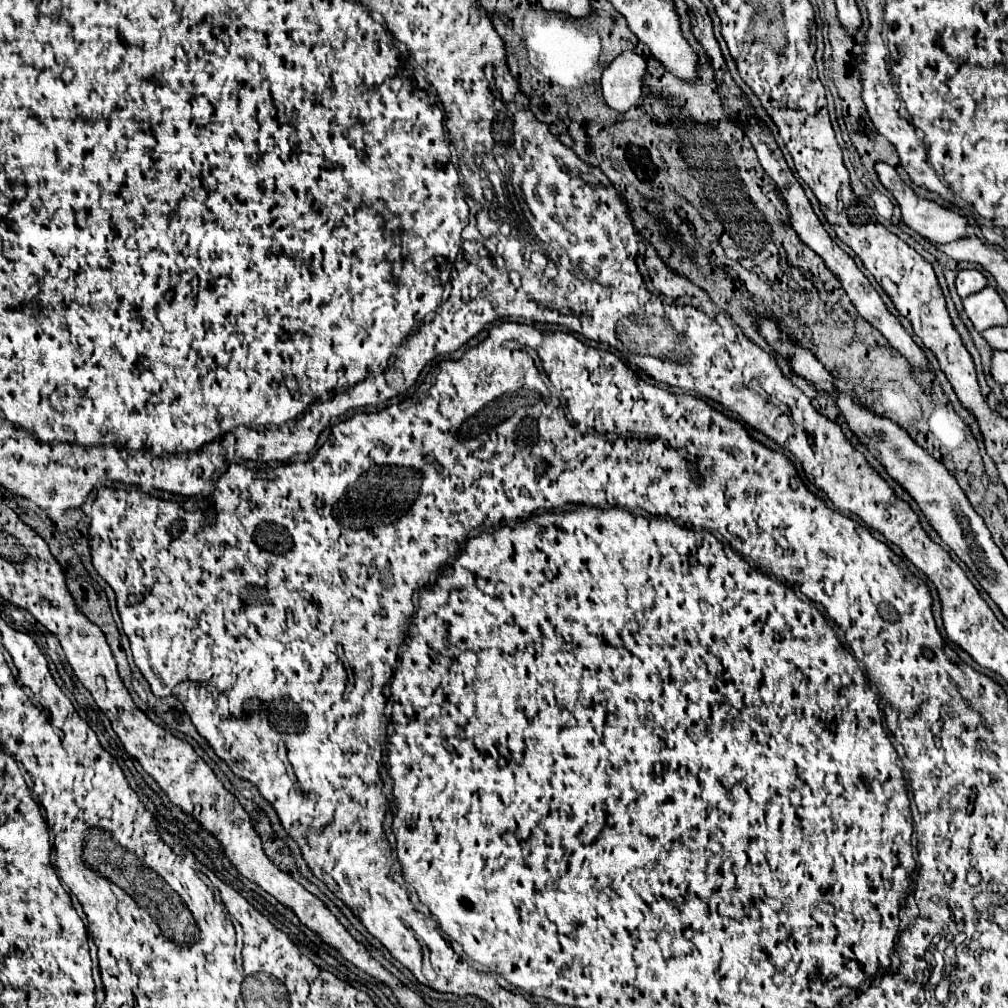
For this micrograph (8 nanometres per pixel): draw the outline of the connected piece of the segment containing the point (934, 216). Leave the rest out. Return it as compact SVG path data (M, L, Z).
M877 161L877 163L875 163L875 171L877 171L879 183L881 183L887 191L891 191L893 197L897 199L897 203L899 203L899 207L901 207L901 221L903 221L909 229L917 231L919 235L923 235L923 237L927 237L929 241L935 241L935 243L949 243L949 241L955 241L957 237L963 237L963 235L965 235L967 221L965 221L959 213L949 211L949 209L945 209L945 207L941 207L941 205L933 203L933 201L927 201L927 199L917 197L917 193L915 193L907 183L903 183L901 177L897 175L897 171L895 171L893 167L889 167L887 163Z

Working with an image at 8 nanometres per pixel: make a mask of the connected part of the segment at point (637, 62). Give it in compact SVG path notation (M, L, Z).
M629 53L619 55L619 67L605 69L601 85L607 105L625 113L641 97L645 85L645 59L629 57Z

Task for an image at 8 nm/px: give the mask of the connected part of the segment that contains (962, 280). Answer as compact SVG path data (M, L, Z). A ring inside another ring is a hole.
M963 269L957 273L957 279L955 279L955 287L957 287L959 297L967 297L971 293L977 293L985 285L987 285L987 279L979 269Z

